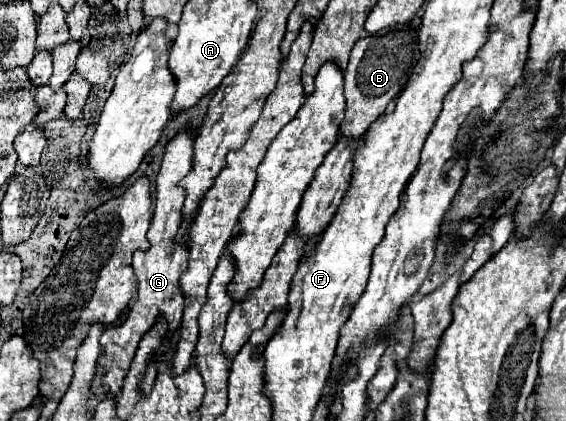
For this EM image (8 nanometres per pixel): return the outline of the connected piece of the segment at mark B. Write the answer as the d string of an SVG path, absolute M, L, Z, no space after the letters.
M409 25L403 29L393 29L387 33L375 33L361 37L351 51L347 69L345 69L345 119L341 123L341 135L361 137L369 125L385 111L389 101L401 93L413 67L419 61L419 31Z

